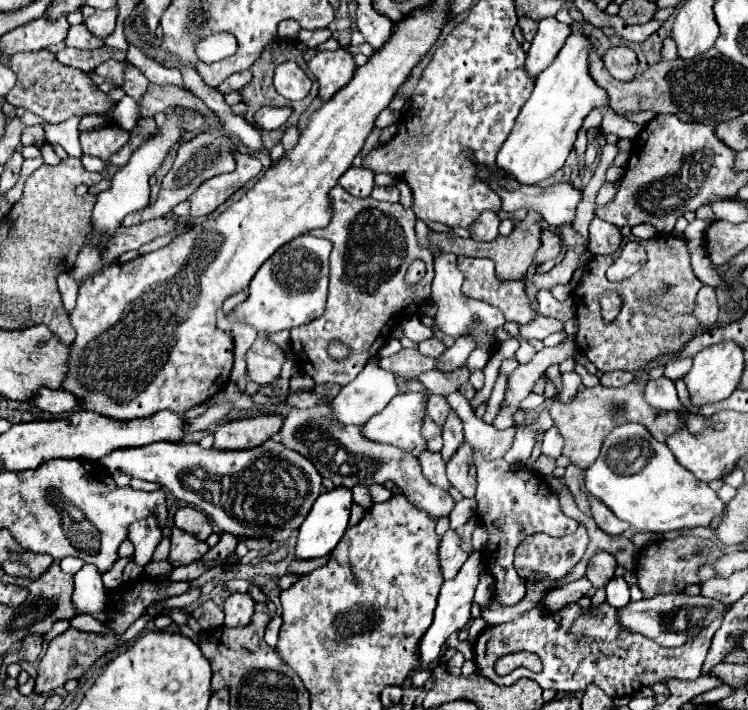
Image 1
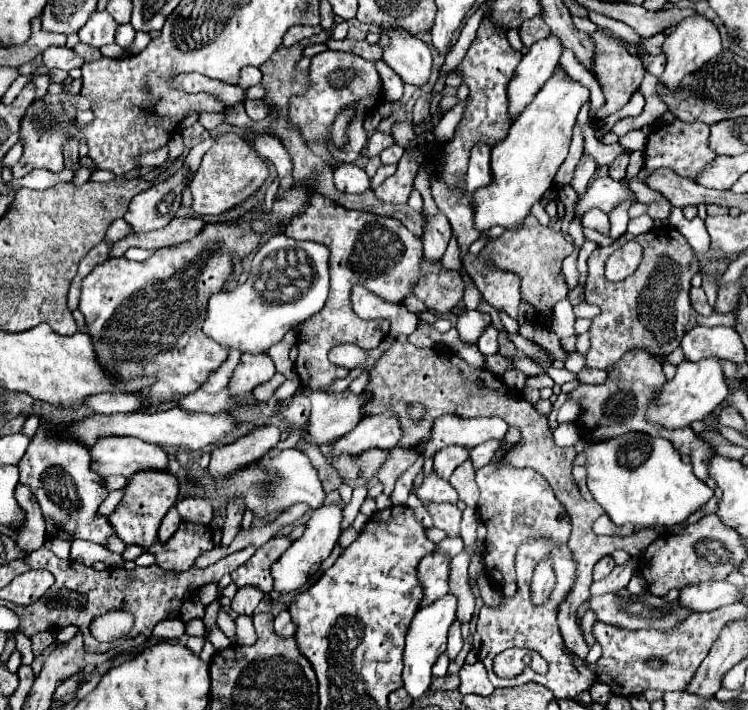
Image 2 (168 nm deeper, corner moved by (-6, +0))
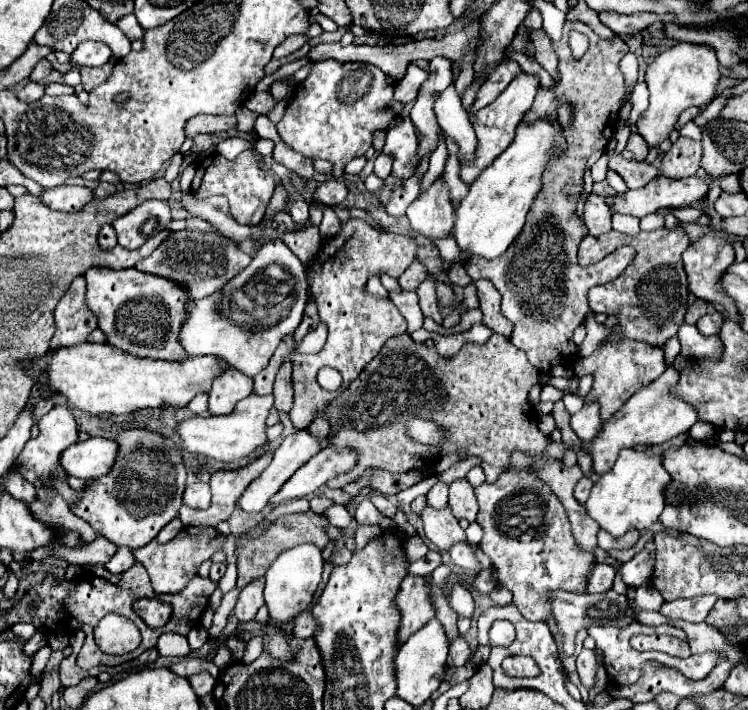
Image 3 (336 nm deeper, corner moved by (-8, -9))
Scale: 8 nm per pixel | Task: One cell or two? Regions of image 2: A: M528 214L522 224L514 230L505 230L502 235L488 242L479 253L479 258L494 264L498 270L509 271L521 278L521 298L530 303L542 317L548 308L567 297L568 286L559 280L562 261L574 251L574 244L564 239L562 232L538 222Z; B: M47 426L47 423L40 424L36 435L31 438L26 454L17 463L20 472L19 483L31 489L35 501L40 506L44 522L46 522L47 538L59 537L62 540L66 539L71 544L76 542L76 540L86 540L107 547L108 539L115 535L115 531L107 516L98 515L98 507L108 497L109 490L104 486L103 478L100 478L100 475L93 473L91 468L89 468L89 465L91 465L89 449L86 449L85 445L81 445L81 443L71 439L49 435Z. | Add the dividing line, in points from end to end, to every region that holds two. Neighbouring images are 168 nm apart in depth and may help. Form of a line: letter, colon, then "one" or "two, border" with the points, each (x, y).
A: one
B: one

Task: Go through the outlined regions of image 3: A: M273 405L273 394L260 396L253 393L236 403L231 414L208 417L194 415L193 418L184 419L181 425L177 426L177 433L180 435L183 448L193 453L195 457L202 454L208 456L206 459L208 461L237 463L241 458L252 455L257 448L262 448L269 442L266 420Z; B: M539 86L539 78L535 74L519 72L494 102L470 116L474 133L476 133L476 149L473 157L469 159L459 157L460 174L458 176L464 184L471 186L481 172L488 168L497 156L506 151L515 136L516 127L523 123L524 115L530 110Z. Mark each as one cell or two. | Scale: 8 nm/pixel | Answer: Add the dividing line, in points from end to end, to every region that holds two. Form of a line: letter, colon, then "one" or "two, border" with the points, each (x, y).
A: one
B: one

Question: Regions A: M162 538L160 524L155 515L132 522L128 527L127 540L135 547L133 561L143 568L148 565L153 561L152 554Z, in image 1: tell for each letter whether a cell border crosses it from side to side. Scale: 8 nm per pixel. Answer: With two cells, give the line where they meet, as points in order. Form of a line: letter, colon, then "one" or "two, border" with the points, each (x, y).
A: one

